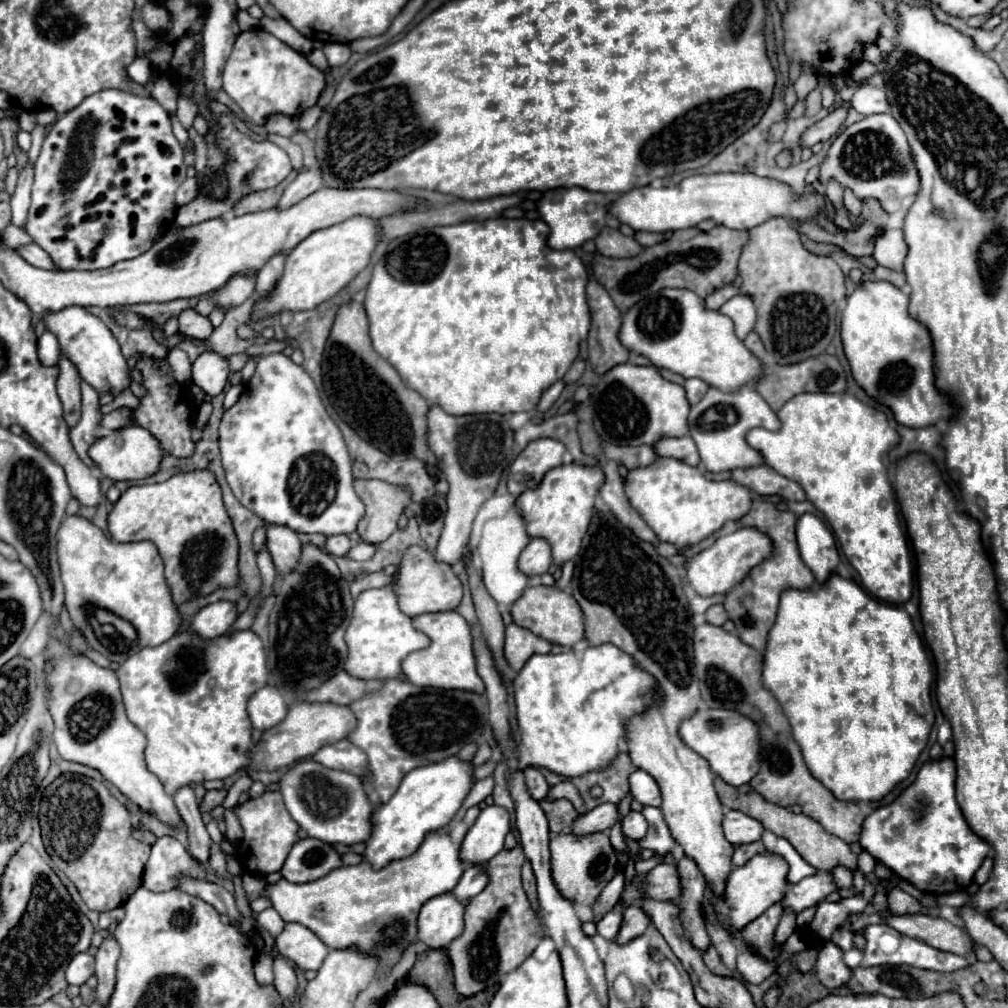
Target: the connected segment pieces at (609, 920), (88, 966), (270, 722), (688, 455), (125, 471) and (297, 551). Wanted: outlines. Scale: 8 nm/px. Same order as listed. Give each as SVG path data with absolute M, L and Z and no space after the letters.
M613 909L611 913L607 913L599 923L597 923L597 935L605 937L607 941L613 941L617 931L619 931L619 925L621 925L621 911L619 909Z
M79 953L71 959L65 979L69 985L83 985L95 971L95 959L89 953Z
M267 685L249 697L247 713L255 729L271 729L287 715L287 699L277 687Z
M689 435L675 439L659 439L659 443L653 445L653 451L657 453L657 457L673 457L687 465L699 465L697 447Z
M127 425L127 427L117 429L113 435L97 439L89 447L89 457L101 469L103 477L107 477L111 481L129 481L129 479L145 479L145 477L157 473L163 451L161 451L157 439L147 429Z
M267 525L265 545L273 557L279 575L287 575L287 571L295 571L295 563L299 563L299 555L301 555L301 541L297 539L295 531L281 525Z

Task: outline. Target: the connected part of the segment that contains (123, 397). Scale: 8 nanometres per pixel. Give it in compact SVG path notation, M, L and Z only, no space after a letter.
M126 389L121 392L115 399L108 405L100 405L100 410L103 414L110 413L121 407L128 407L135 409L139 406L139 399L131 392L130 389Z

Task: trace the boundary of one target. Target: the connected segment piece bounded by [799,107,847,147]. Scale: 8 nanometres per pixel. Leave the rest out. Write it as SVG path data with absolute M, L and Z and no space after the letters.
M841 107L841 109L835 109L831 111L831 115L827 115L825 119L817 121L815 125L811 125L799 139L799 145L801 147L813 147L815 143L821 143L821 141L827 141L831 135L837 133L837 129L841 127L841 123L845 121L845 115L847 111Z

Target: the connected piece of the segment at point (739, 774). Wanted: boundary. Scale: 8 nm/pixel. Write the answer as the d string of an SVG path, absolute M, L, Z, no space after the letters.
M699 709L691 719L681 723L679 735L695 753L709 761L713 773L731 785L745 785L759 773L759 727L755 727L755 721L739 715L739 711Z

